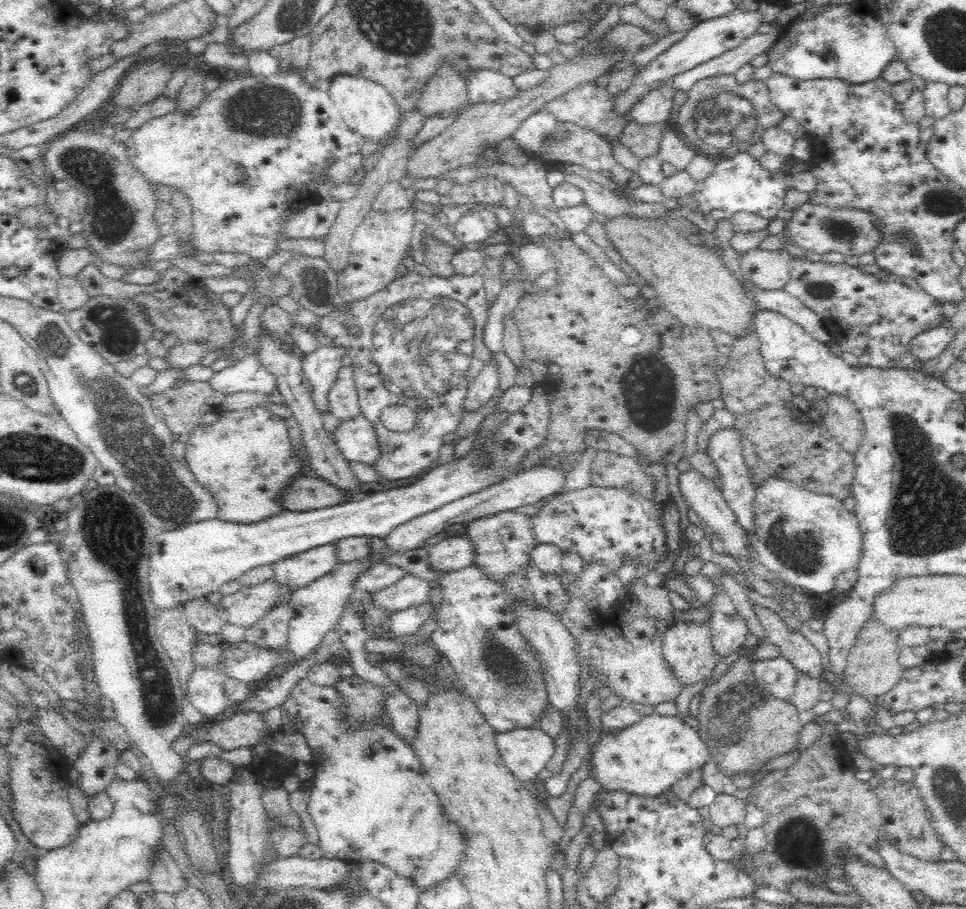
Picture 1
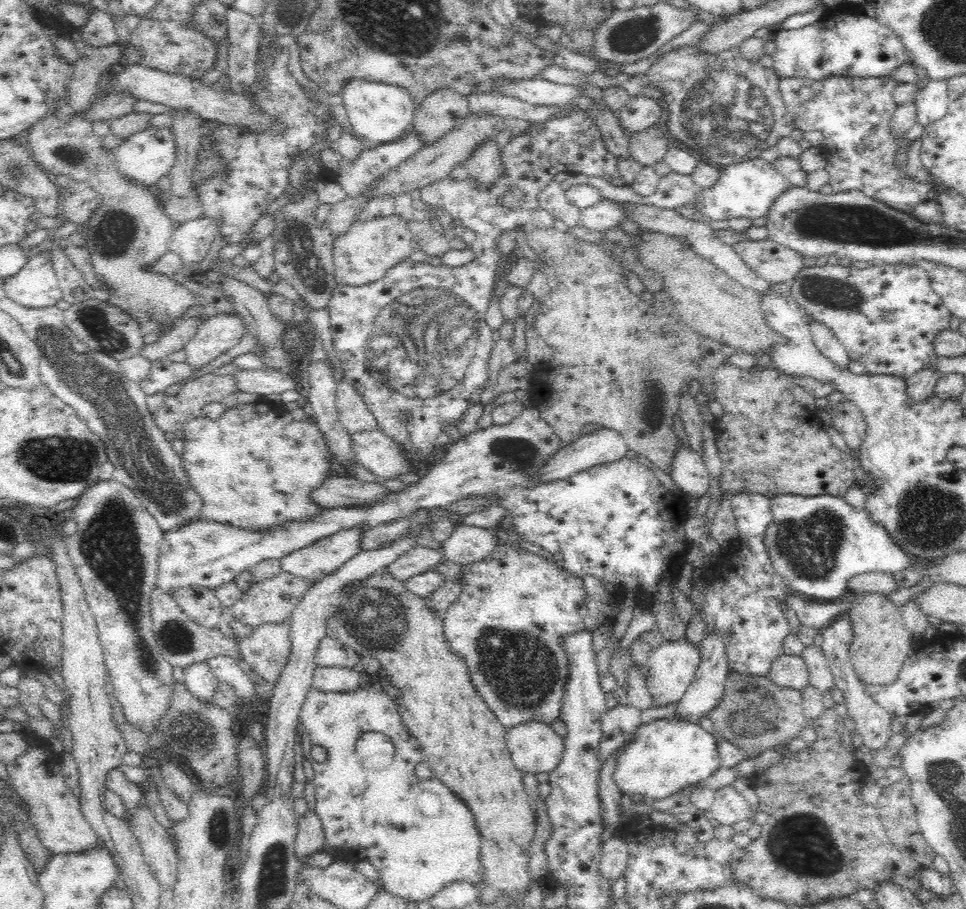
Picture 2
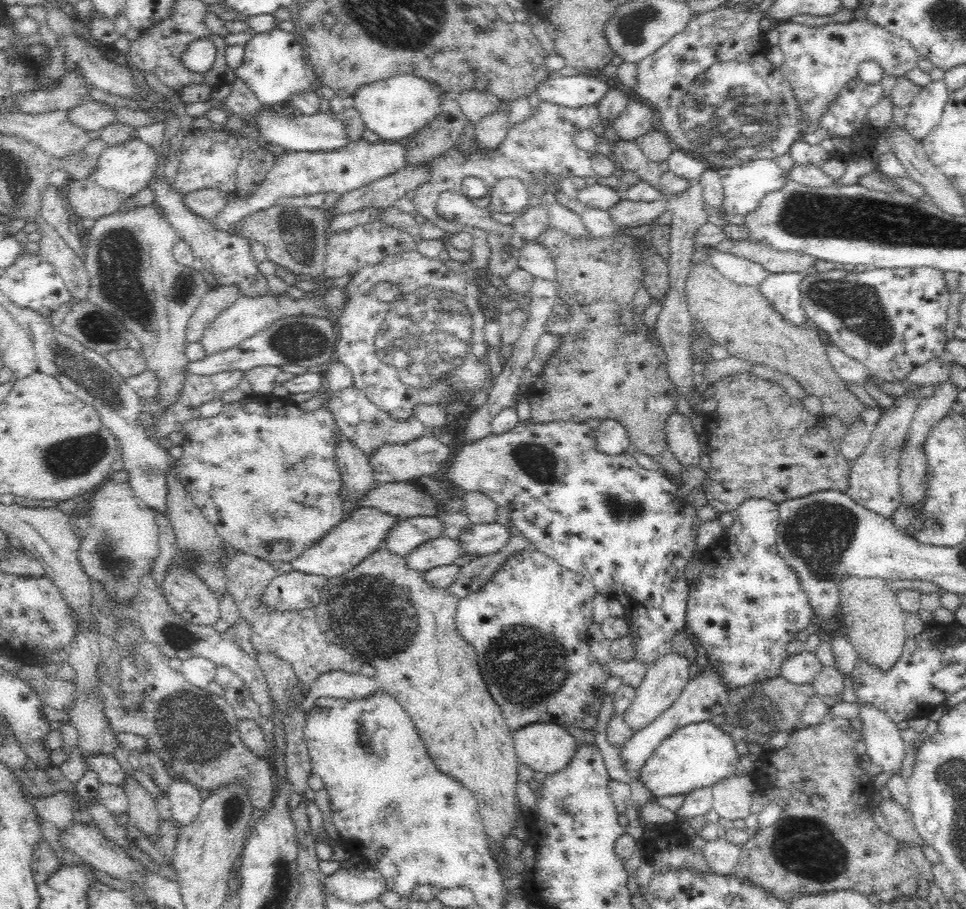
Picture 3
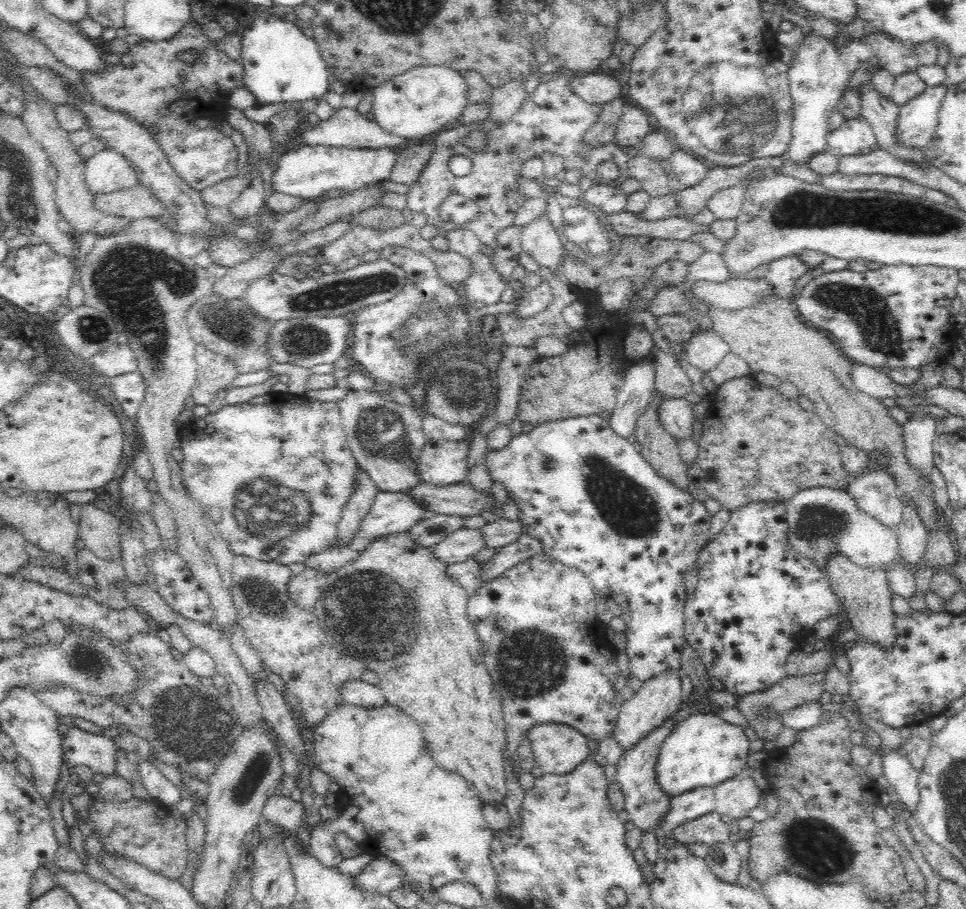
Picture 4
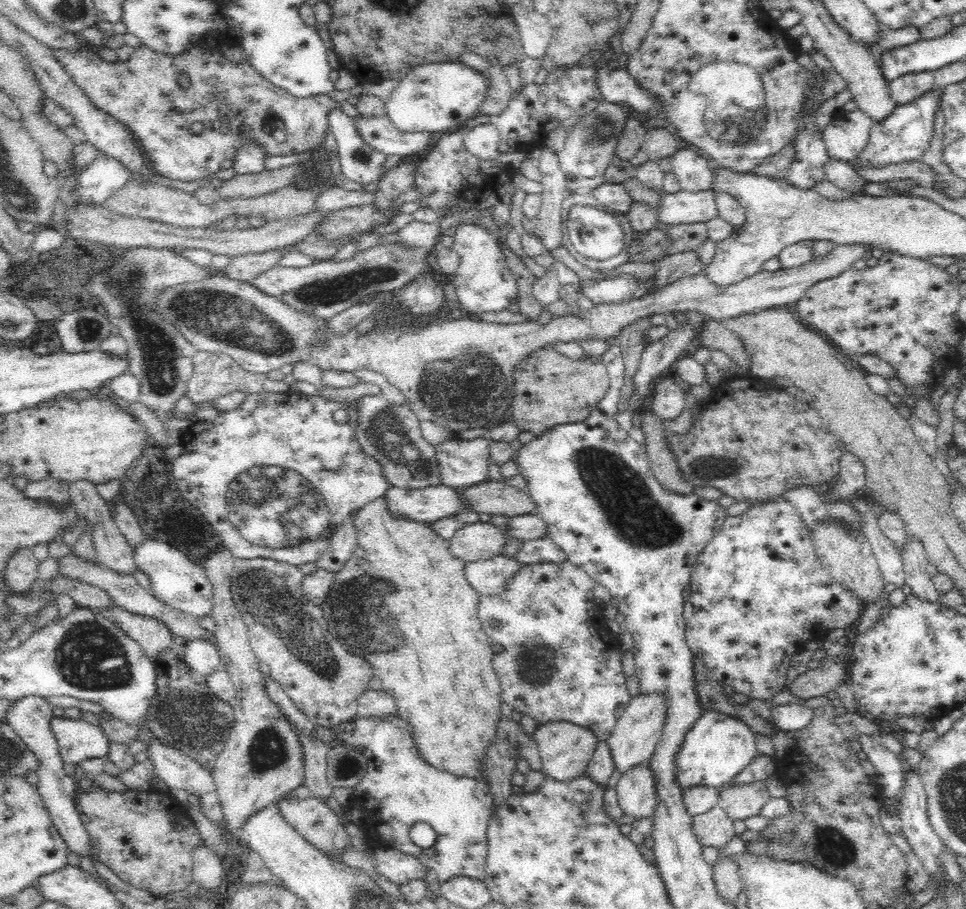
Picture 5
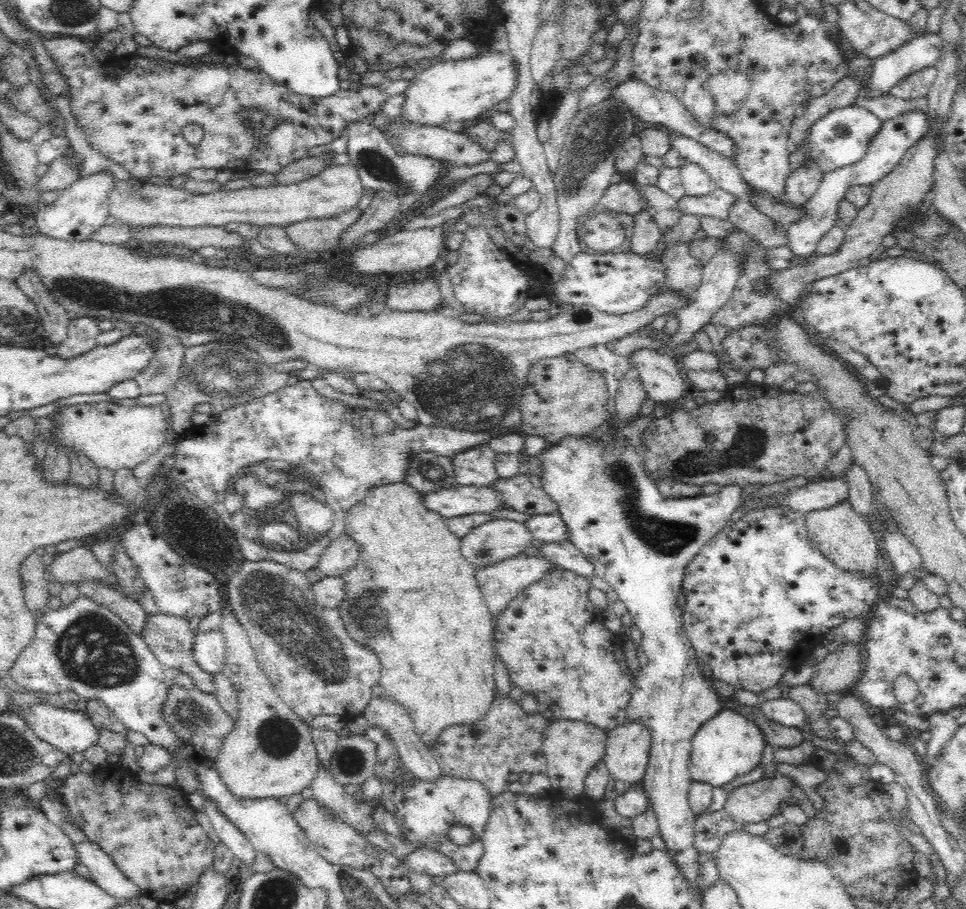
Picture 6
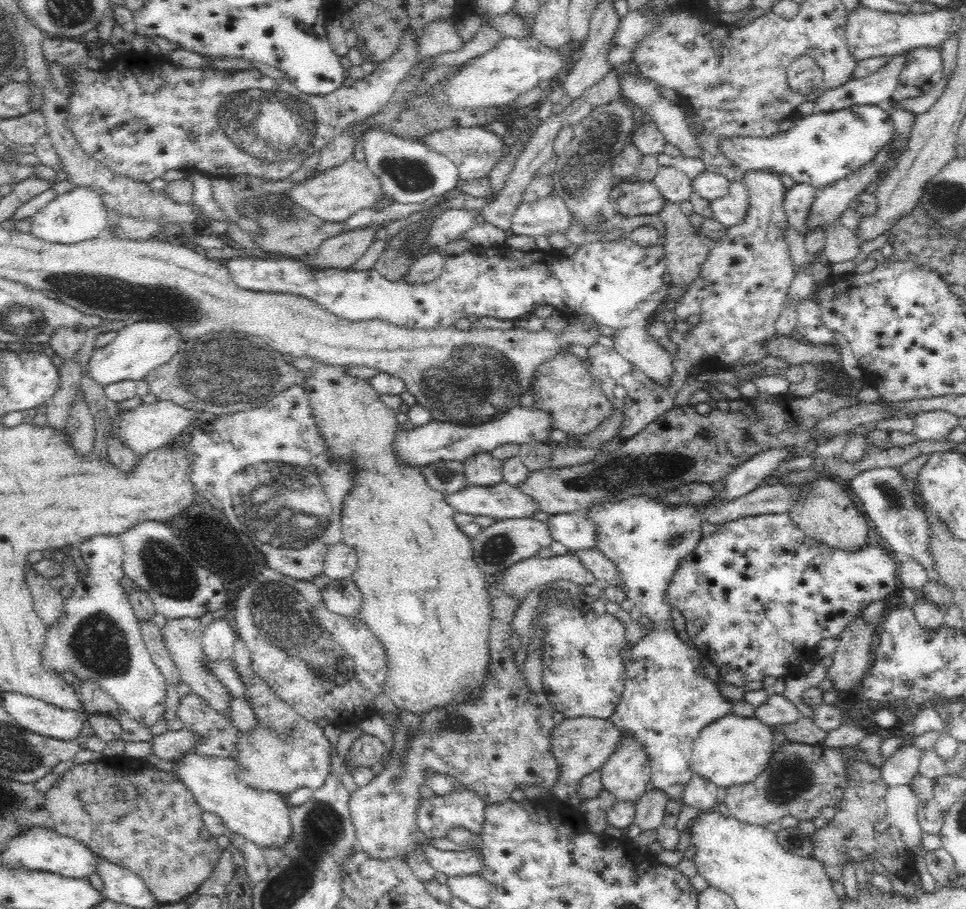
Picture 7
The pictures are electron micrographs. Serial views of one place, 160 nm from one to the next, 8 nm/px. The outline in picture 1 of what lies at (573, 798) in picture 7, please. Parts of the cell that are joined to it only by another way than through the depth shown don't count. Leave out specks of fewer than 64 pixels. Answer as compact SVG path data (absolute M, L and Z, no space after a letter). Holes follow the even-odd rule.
M533 726L508 732L496 731L495 739L504 765L524 784L538 779L538 773L554 754L554 738Z

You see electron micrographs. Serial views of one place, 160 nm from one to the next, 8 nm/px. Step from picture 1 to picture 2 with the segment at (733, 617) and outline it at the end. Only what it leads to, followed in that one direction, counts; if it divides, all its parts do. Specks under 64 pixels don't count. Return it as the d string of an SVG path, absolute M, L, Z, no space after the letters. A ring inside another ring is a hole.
M710 632L710 634L704 635L700 644L700 655L702 655L700 664L696 669L696 674L694 674L694 680L679 700L674 719L678 719L678 716L699 719L701 716L707 715L713 708L716 708L718 701L723 697L725 682L729 675L726 644L728 644L728 641L720 632Z

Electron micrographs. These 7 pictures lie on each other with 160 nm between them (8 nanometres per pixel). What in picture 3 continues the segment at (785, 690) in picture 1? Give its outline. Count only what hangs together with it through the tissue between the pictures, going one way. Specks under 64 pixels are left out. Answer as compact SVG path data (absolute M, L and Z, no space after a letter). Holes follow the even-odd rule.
M804 651L789 655L782 663L779 675L794 684L808 684L813 682L822 667L815 653Z

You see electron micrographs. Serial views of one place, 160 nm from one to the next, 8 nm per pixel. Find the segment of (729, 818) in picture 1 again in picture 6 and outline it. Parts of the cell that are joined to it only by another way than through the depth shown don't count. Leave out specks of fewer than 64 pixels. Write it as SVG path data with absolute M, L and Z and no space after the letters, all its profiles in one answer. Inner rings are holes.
M775 774L772 778L764 777L757 782L740 785L727 793L723 809L740 826L767 821L781 813L784 803L799 805L791 795L791 786L794 784L795 780L790 777Z

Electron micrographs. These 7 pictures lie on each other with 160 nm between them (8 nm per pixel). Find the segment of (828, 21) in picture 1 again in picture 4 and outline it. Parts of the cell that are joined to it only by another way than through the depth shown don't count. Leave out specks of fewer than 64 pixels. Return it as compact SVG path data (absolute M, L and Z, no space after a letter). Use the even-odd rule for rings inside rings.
M847 26L842 30L846 46L839 48L835 42L821 38L816 34L808 33L802 46L796 48L796 56L788 70L789 91L793 98L792 139L786 155L788 159L805 164L810 158L823 153L828 148L827 137L830 134L828 118L837 108L844 89L849 85L860 63L876 57L879 69L887 70L895 78L900 74L915 72L919 67L919 60L912 45L899 39L889 38L885 33L864 34L862 40L855 40L848 34Z

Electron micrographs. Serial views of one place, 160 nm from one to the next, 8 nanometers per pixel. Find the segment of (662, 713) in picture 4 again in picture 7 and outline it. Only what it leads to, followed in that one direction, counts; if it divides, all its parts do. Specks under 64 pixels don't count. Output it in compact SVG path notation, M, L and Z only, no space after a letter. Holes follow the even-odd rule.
M621 732L620 742L600 774L603 790L610 791L616 802L636 802L650 788L651 763L644 745L634 735Z

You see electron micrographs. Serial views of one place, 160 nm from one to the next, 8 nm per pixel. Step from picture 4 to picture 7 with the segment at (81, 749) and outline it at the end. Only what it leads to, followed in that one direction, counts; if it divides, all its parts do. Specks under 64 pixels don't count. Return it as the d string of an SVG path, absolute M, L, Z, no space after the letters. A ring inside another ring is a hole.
M4 693L2 706L30 732L58 740L76 740L88 720L83 709L64 710L25 694Z

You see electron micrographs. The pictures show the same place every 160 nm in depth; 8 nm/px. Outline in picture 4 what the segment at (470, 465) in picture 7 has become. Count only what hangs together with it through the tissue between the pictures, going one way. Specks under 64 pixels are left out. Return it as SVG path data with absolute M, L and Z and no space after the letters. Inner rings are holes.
M468 438L458 441L426 439L415 460L420 479L436 486L464 483L468 476Z

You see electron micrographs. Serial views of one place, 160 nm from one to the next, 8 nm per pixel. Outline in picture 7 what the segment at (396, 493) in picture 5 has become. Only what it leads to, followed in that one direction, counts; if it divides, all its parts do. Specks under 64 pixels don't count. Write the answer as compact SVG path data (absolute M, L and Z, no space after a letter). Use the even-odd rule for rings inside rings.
M506 482L490 487L467 486L460 492L446 495L446 503L456 513L489 517L495 521L533 519L540 512L534 499Z

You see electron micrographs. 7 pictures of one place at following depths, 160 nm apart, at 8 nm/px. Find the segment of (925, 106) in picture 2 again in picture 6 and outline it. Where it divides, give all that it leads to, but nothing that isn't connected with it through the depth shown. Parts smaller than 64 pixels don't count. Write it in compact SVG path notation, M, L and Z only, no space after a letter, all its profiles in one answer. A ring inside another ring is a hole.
M909 110L894 118L882 121L878 134L868 144L867 152L864 153L862 160L833 170L823 176L816 192L806 203L806 214L798 222L790 224L787 228L786 245L792 250L792 254L796 258L804 258L804 256L815 252L815 248L822 236L834 225L838 224L838 203L842 198L845 198L845 192L850 187L854 185L871 186L877 180L884 178L894 170L895 166L900 164L900 160L904 158L904 154L908 153L912 146L915 146L927 136L929 132L928 118L929 116L926 113L922 113L922 111Z

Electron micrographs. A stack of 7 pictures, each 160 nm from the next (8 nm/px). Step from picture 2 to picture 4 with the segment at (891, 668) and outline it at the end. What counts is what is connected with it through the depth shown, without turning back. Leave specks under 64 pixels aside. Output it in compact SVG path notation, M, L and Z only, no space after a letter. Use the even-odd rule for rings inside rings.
M833 555L826 564L826 572L833 593L843 606L844 626L856 629L856 640L865 638L884 650L896 644L895 612L892 609L892 594L886 570L878 566L862 568L848 561L844 555Z

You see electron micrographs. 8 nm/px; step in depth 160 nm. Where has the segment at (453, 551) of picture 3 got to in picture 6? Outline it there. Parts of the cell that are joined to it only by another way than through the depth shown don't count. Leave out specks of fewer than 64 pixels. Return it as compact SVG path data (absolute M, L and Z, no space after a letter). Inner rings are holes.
M492 519L485 524L472 528L472 530L461 539L460 553L462 553L464 559L470 564L473 564L476 569L490 566L495 562L524 555L526 548L531 547L532 541L535 540L534 535L530 534L530 531L531 530L528 530L524 523L514 522L514 520Z

